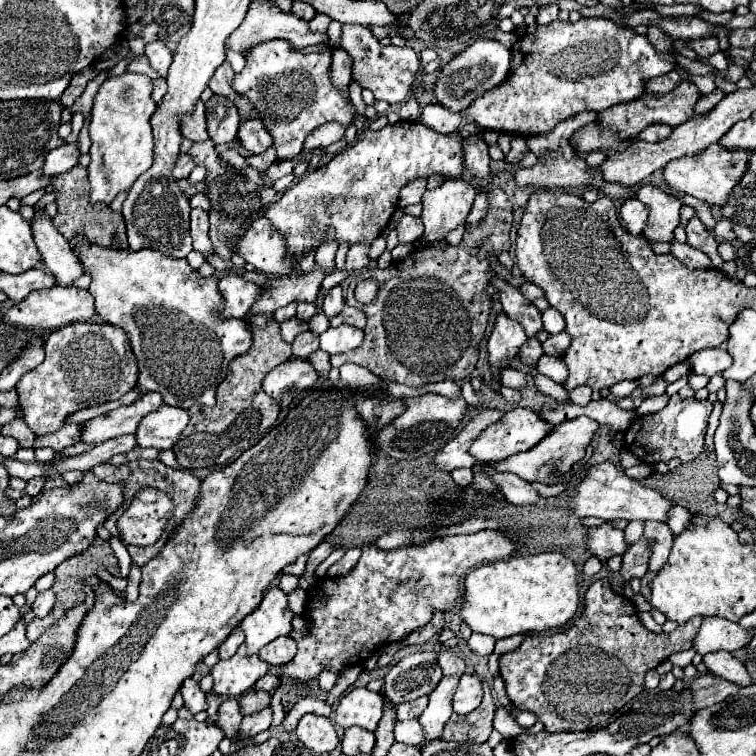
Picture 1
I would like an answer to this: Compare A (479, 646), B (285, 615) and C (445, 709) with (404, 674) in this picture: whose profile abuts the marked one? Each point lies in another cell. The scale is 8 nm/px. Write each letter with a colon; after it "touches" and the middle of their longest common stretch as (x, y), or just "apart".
A: apart
B: apart
C: touches (435, 686)

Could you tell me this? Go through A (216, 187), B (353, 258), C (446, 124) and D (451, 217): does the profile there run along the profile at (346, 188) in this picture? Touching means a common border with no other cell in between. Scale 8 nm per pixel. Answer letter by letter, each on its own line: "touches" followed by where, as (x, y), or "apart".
A: touches (272, 201)
B: touches (360, 243)
C: touches (435, 130)
D: touches (453, 178)

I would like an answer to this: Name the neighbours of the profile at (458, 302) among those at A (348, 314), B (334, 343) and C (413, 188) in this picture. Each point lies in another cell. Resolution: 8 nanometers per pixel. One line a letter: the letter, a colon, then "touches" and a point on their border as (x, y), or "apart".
A: touches (362, 312)
B: touches (353, 348)
C: apart

